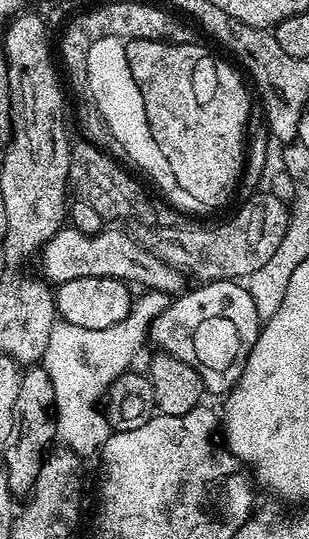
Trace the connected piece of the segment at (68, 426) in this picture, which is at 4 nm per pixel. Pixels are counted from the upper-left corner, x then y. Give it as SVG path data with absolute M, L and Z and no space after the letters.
M60 320L49 335L49 347L45 347L41 365L46 369L49 379L53 383L55 396L53 413L55 420L55 436L66 448L72 449L81 459L87 459L100 452L104 443L110 439L113 432L112 425L107 420L106 412L102 408L95 409L95 404L104 400L111 385L123 373L128 372L131 356L135 353L135 336L139 329L134 320L120 321L118 325L108 329L90 329L87 326L77 326L68 321Z

